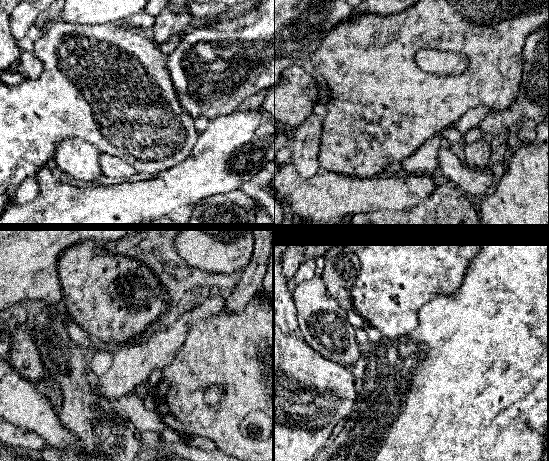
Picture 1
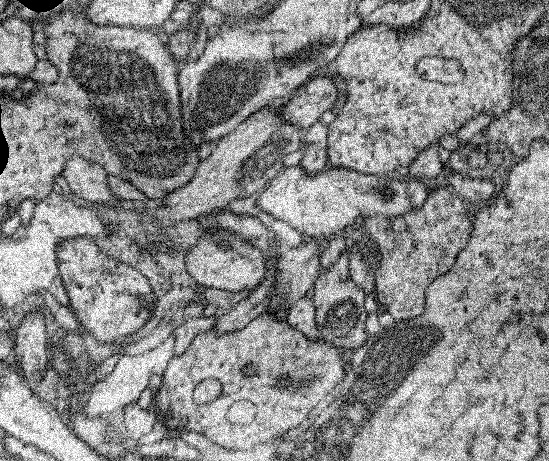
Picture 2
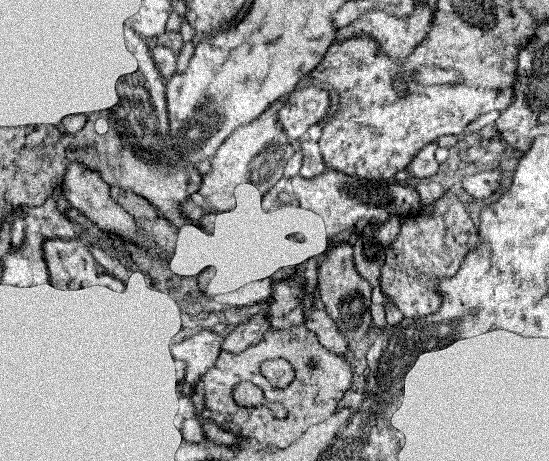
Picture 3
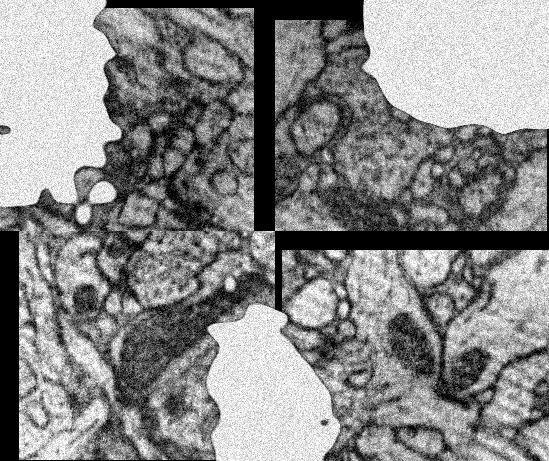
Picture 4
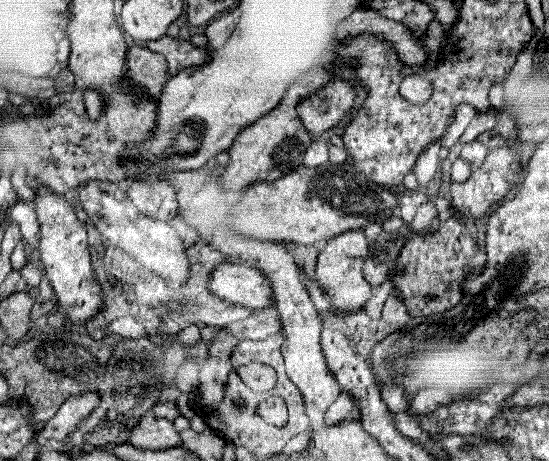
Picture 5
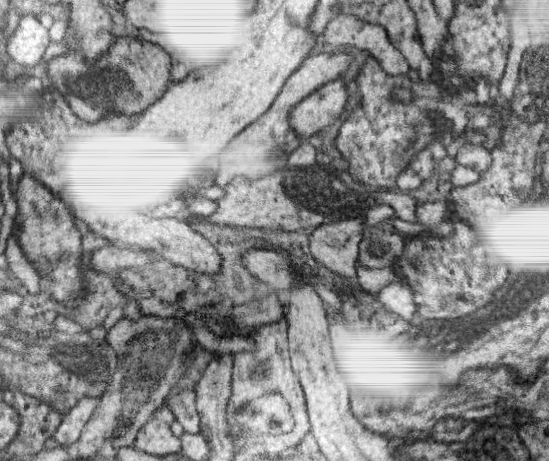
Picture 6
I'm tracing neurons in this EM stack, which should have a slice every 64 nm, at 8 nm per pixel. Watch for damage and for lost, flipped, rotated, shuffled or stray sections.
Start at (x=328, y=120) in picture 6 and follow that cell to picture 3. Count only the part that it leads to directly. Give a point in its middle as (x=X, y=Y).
(x=307, y=106)

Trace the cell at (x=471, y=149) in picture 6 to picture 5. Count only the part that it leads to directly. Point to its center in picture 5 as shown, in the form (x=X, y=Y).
(x=473, y=153)

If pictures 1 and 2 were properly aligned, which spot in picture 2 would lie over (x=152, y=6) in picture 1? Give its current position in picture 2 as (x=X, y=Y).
(x=172, y=14)

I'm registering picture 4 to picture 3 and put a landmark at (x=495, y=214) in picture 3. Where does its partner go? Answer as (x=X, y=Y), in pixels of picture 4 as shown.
(x=486, y=225)

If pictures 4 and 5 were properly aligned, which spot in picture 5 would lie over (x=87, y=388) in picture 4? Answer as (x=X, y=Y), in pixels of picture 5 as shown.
(x=327, y=391)

